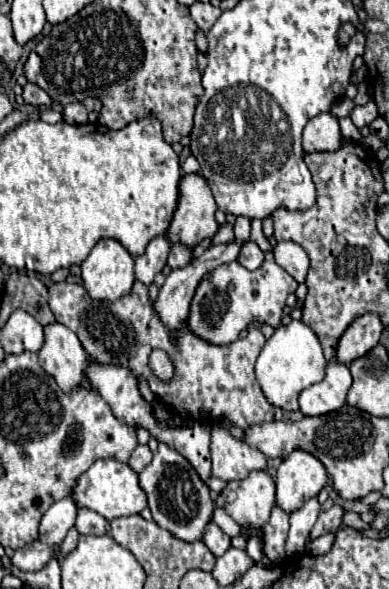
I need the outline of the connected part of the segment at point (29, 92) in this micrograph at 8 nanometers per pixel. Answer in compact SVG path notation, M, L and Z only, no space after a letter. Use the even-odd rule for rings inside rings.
M27 83L23 87L23 99L29 105L53 105L53 99L43 89L39 89L35 83Z

